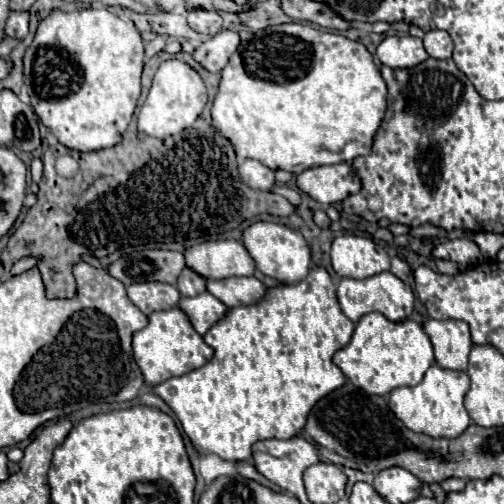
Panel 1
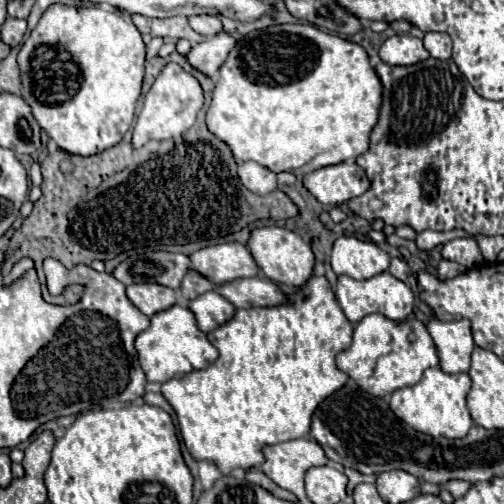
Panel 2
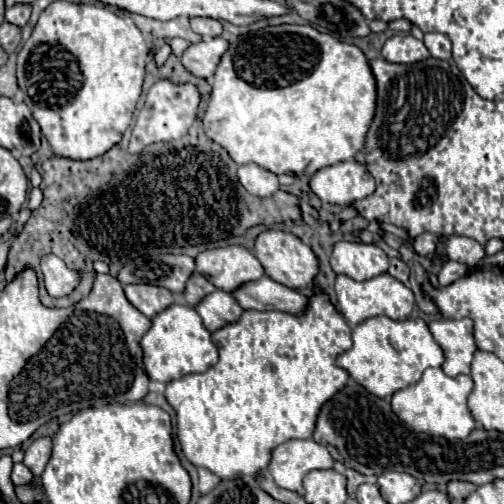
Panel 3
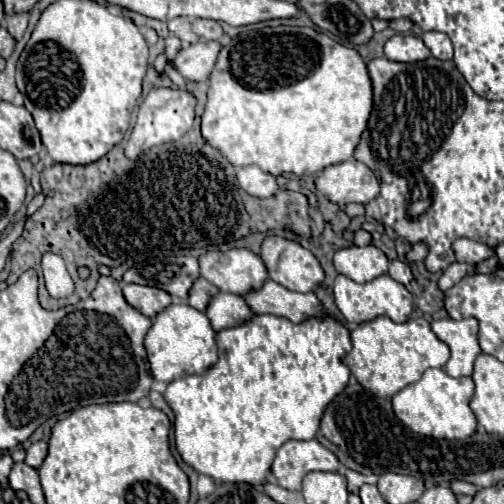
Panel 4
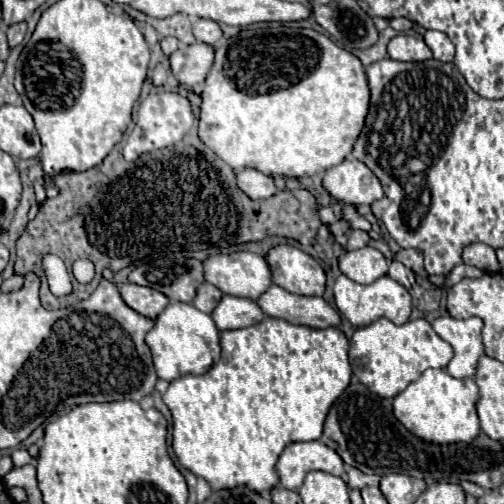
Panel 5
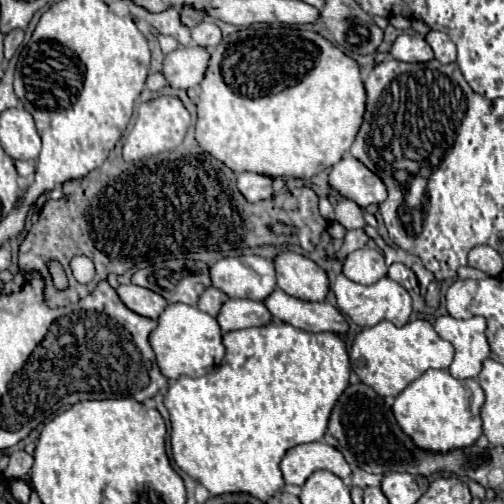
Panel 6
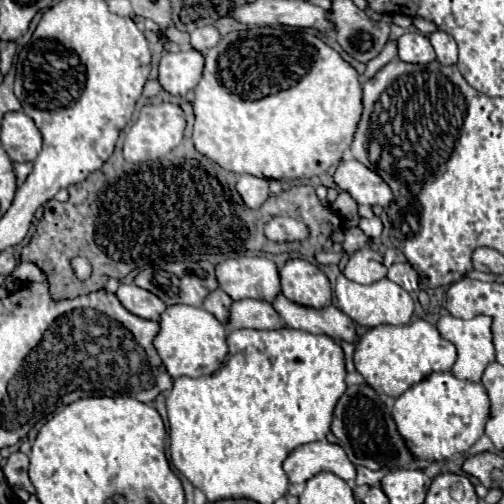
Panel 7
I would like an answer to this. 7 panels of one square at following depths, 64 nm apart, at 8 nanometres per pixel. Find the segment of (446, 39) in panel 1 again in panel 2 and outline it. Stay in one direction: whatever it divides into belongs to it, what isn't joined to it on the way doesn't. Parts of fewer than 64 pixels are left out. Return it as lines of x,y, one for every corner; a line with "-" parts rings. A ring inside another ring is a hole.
426,32
424,48
430,52
432,58
448,60
452,54
452,40
448,34
442,34
442,32

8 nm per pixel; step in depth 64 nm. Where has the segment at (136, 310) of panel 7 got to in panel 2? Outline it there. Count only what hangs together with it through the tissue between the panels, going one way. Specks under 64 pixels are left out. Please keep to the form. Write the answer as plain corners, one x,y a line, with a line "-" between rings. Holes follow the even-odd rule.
132,284
126,286
128,300
146,316
162,312
176,304
174,290
164,288
160,284

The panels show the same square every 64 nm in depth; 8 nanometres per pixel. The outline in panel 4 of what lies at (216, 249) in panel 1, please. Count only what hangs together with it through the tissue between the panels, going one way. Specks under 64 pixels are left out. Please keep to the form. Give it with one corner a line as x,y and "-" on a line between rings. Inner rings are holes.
246,248
206,252
200,256
200,274
220,292
232,292
238,296
262,288
268,280
268,270
262,258

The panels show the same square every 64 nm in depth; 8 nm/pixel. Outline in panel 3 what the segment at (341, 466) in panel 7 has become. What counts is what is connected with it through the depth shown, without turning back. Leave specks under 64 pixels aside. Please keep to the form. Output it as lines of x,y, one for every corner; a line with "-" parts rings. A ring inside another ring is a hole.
288,440
272,452
268,472
280,488
302,494
302,478
310,470
332,468
334,458
316,440

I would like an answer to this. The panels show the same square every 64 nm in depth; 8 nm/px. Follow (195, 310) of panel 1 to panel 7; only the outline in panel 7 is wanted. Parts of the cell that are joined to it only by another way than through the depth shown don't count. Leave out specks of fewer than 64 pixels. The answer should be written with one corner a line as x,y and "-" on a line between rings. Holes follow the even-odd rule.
240,300
232,304
230,322
226,324
232,328
254,328
254,330
278,330
286,324
282,322
280,314
270,302
264,300

